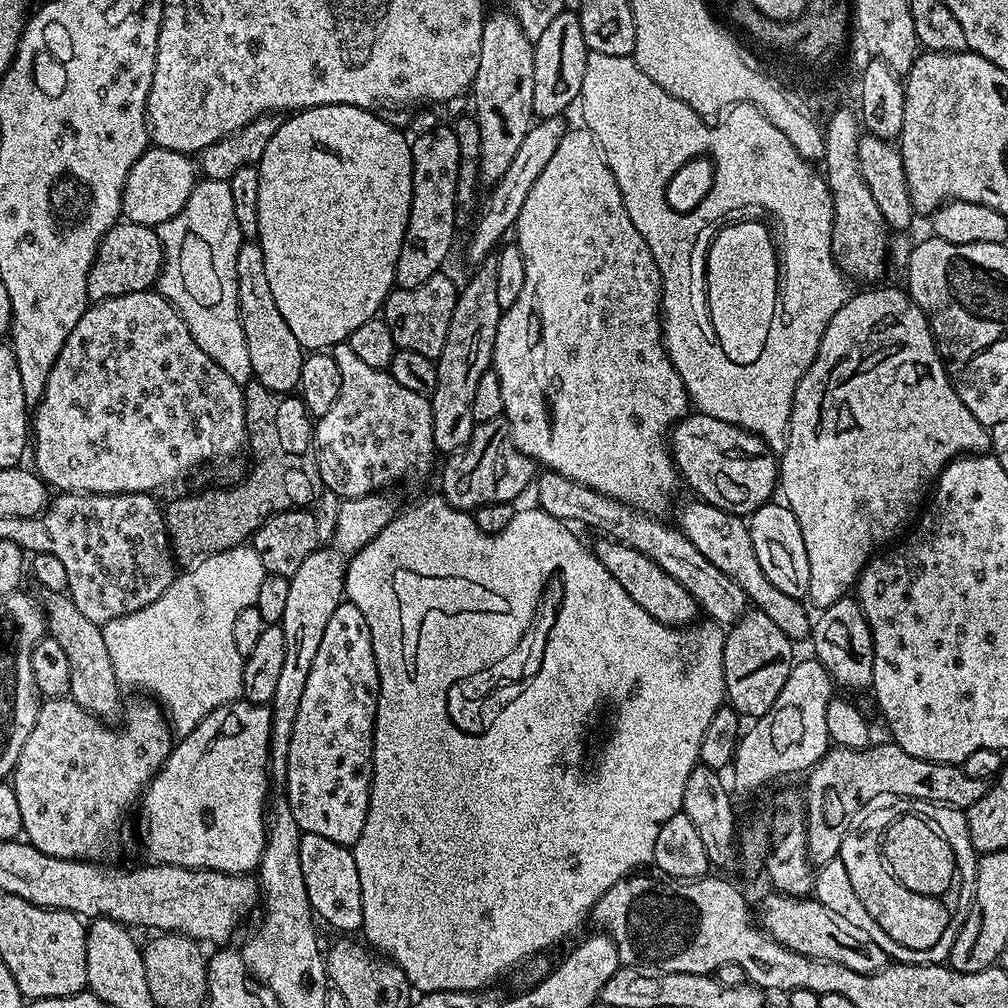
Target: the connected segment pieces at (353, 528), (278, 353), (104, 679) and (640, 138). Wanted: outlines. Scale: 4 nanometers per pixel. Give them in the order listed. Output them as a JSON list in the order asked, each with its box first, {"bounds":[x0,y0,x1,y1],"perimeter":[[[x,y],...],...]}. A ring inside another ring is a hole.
[{"bounds":[268,490,398,781],"perimeter":[[[381,490],[371,492],[365,496],[349,496],[341,499],[339,501],[340,509],[336,512],[336,525],[332,528],[332,544],[327,545],[325,543],[323,546],[318,547],[302,562],[302,566],[298,567],[298,570],[295,570],[294,574],[288,577],[290,591],[288,591],[286,610],[282,613],[279,623],[282,638],[286,638],[286,655],[282,662],[282,671],[276,689],[274,689],[274,698],[270,705],[272,709],[272,741],[270,742],[268,759],[270,761],[270,776],[273,781],[283,781],[286,774],[290,742],[294,734],[294,718],[298,718],[298,706],[302,706],[302,693],[306,691],[306,678],[310,675],[310,666],[314,666],[318,646],[322,643],[322,634],[326,631],[326,625],[329,624],[334,610],[338,610],[338,606],[345,599],[344,579],[346,578],[348,562],[358,550],[362,550],[362,546],[366,546],[371,540],[378,538],[378,534],[382,534],[382,530],[386,530],[386,526],[390,526],[390,522],[398,515],[396,500],[391,496],[392,494],[391,491]]]},{"bounds":[236,242,306,394],"perimeter":[[[259,242],[241,243],[236,263],[238,274],[238,306],[242,330],[246,334],[246,347],[250,349],[250,366],[253,377],[266,386],[266,390],[277,394],[285,394],[299,389],[300,375],[306,350],[294,338],[290,326],[286,326],[286,318],[282,318],[278,305],[274,302],[274,294],[270,290],[270,281],[266,274],[266,258],[262,258],[262,246]]]},{"bounds":[42,592,122,722],"perimeter":[[[50,592],[43,598],[45,600],[42,600],[42,607],[47,635],[53,636],[58,642],[58,646],[62,646],[62,651],[66,654],[66,662],[70,662],[70,699],[82,706],[86,712],[98,720],[105,722],[119,721],[122,716],[122,704],[120,708],[120,692],[122,693],[122,688],[121,685],[116,683],[114,666],[110,663],[110,653],[106,651],[106,638],[104,637],[103,627],[90,622],[90,618],[86,618],[86,614],[82,614],[82,610],[78,610],[76,601],[65,593]]]},{"bounds":[582,52,850,453],"perimeter":[[[589,52],[582,86],[589,93],[592,91],[590,130],[599,142],[600,149],[604,151],[606,162],[618,182],[618,190],[622,194],[626,214],[630,214],[630,222],[634,222],[638,234],[646,238],[646,246],[650,246],[650,254],[658,266],[664,348],[668,352],[674,370],[678,370],[686,386],[689,401],[694,405],[696,412],[704,412],[722,422],[730,422],[734,426],[753,432],[755,436],[761,436],[773,452],[783,453],[784,445],[788,443],[788,423],[792,413],[794,390],[802,374],[810,370],[818,354],[822,334],[826,334],[826,326],[830,326],[830,318],[834,318],[834,314],[842,310],[844,301],[850,295],[849,281],[836,264],[836,258],[832,253],[834,206],[827,180],[817,169],[816,172],[812,169],[815,167],[809,161],[802,159],[796,153],[794,146],[790,146],[790,142],[782,134],[782,130],[778,130],[757,108],[736,106],[725,111],[722,116],[724,121],[711,132],[704,125],[707,124],[705,117],[698,115],[686,102],[674,98],[674,94],[666,94],[666,90],[662,90],[662,86],[658,86],[654,78],[646,78],[646,74],[632,56],[611,56]],[[736,128],[748,128],[752,136],[740,136]],[[760,140],[764,140],[764,156],[768,156],[764,164],[772,164],[772,156],[776,156],[776,152],[780,152],[780,156],[788,156],[788,160],[796,164],[796,180],[800,180],[800,192],[796,192],[796,184],[792,184],[792,192],[764,192],[764,196],[756,192],[756,196],[746,196],[748,200],[760,200],[760,210],[769,212],[780,227],[780,236],[778,232],[780,291],[776,294],[776,309],[780,311],[780,320],[774,320],[776,332],[766,334],[753,360],[749,359],[739,364],[726,354],[726,350],[722,350],[714,334],[714,326],[708,313],[708,287],[704,281],[704,267],[708,254],[707,251],[696,252],[694,243],[694,238],[698,238],[709,226],[712,226],[708,224],[725,219],[724,208],[712,208],[712,204],[700,202],[697,208],[690,210],[689,213],[679,213],[667,204],[666,188],[670,178],[673,178],[675,172],[684,163],[696,157],[703,157],[705,154],[720,156],[720,148],[732,148],[732,160],[720,160],[717,164],[732,164],[732,168],[728,168],[728,180],[736,180],[736,168],[744,164],[740,156],[744,156],[744,152],[756,152],[756,156],[760,156]],[[792,312],[796,312],[796,328],[780,328],[780,324],[784,324],[784,316],[792,316]]]}]

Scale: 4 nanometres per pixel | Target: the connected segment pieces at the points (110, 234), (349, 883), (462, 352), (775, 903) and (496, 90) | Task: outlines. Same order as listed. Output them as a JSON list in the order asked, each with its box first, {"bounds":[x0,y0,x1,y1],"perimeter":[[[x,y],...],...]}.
[{"bounds":[88,222,164,302],"perimeter":[[[117,222],[100,240],[88,275],[88,299],[99,302],[131,292],[147,292],[159,281],[163,267],[164,251],[156,228]]]},{"bounds":[298,832,364,933],"perimeter":[[[305,832],[298,842],[298,858],[302,858],[302,878],[306,878],[306,894],[313,913],[330,927],[337,928],[340,931],[337,933],[359,933],[364,926],[362,882],[358,878],[358,866],[354,866],[351,847]]]},{"bounds":[431,256,501,453],"perimeter":[[[487,256],[475,265],[472,277],[456,293],[454,318],[450,318],[450,330],[446,330],[446,346],[435,360],[438,370],[438,386],[431,396],[434,418],[434,446],[437,453],[459,452],[470,442],[477,423],[474,418],[474,389],[482,374],[492,367],[494,338],[498,334],[501,309],[498,306],[498,262],[496,256]]]},{"bounds":[758,894,890,974],"perimeter":[[[771,894],[758,908],[758,923],[769,936],[774,937],[782,946],[810,958],[822,958],[826,962],[838,962],[838,966],[847,966],[858,970],[858,974],[874,974],[887,968],[890,961],[882,946],[867,940],[862,933],[854,930],[842,918],[837,918],[831,910],[826,910],[822,902],[815,898],[801,898]]]},{"bounds":[470,13,534,186],"perimeter":[[[511,13],[489,15],[482,30],[482,54],[478,54],[478,74],[474,74],[470,97],[478,130],[482,134],[481,185],[491,186],[506,174],[518,146],[532,129],[534,117],[534,44],[523,33]]]}]

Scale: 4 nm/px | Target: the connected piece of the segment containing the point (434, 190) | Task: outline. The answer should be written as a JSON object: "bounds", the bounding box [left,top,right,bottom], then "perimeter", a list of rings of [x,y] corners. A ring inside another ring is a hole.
{"bounds":[396,127,458,288],"perimeter":[[[451,127],[428,128],[412,145],[412,201],[402,250],[398,250],[396,284],[402,288],[422,286],[426,278],[441,271],[456,230],[458,138]]]}

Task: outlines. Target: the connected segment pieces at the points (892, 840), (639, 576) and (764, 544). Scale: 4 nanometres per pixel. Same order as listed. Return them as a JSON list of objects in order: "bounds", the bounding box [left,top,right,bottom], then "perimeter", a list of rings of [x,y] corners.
[{"bounds":[882,814,957,897],"perimeter":[[[920,814],[897,815],[896,821],[884,830],[882,851],[893,878],[914,894],[943,897],[957,879],[955,854],[950,850],[950,842],[946,842],[939,830]]]},{"bounds":[594,538,697,626],"perimeter":[[[600,538],[594,544],[594,551],[598,562],[602,562],[606,570],[610,570],[610,574],[618,581],[618,586],[622,586],[622,590],[626,590],[626,594],[630,594],[630,598],[634,598],[634,602],[638,602],[638,606],[642,606],[642,610],[646,610],[646,614],[650,614],[655,620],[673,626],[687,626],[697,619],[696,599],[686,590],[686,586],[682,586],[682,582],[674,582],[674,578],[670,578],[670,574],[666,574],[662,566],[658,566],[638,550],[616,540]]]},{"bounds":[748,502,810,598],"perimeter":[[[783,502],[763,504],[757,512],[753,512],[748,520],[750,542],[754,546],[754,554],[758,554],[758,563],[762,565],[762,574],[782,590],[782,594],[790,594],[797,598],[808,595],[810,586],[810,562],[806,559],[806,546],[802,543],[802,530],[798,526],[798,518]]]}]

